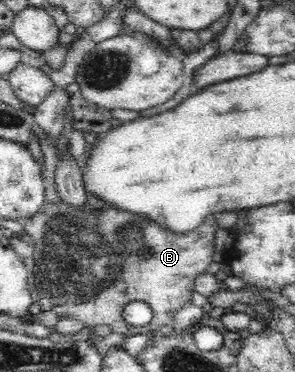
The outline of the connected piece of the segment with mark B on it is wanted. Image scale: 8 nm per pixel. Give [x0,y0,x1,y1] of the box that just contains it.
[21,198,218,337]

